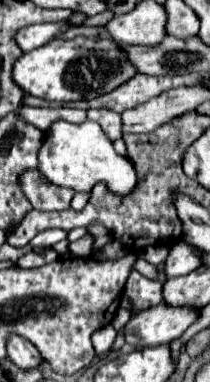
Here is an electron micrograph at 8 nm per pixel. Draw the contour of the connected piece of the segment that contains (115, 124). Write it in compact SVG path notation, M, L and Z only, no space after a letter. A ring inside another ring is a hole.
M88 110L88 120L98 122L110 140L122 138L122 116L120 114L114 114L110 110Z

